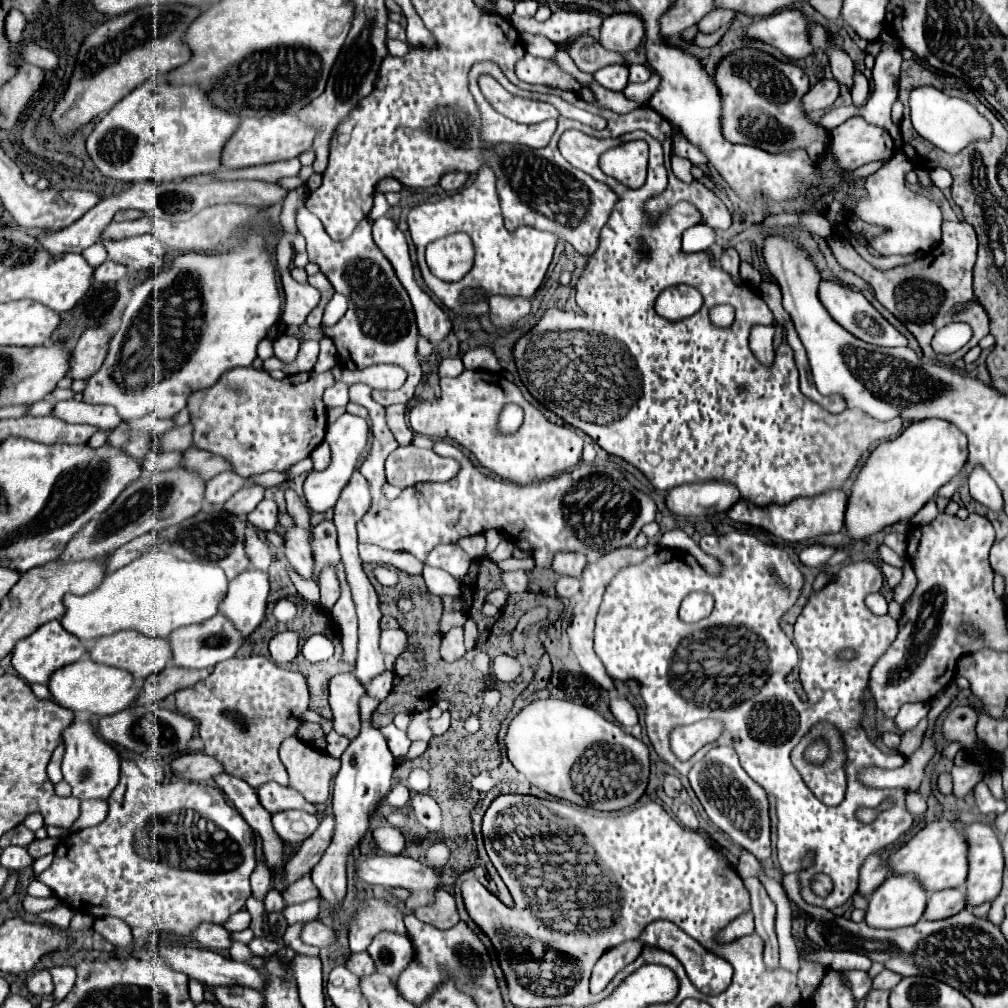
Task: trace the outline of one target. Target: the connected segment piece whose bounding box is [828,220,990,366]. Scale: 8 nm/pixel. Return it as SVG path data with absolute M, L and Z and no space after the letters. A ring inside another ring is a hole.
M944 220L942 222L942 238L940 244L932 250L928 250L924 256L916 258L912 264L906 266L896 266L892 270L880 272L874 266L870 266L844 238L838 236L830 236L828 244L836 256L836 260L840 262L840 266L844 266L846 270L852 270L854 274L862 276L874 290L876 300L888 310L892 312L910 332L912 336L918 340L922 352L926 358L938 360L946 366L952 366L956 360L960 360L970 348L974 348L990 330L988 330L988 314L984 312L982 306L972 304L968 310L954 314L952 306L954 304L964 304L974 300L974 292L972 292L972 272L974 272L974 264L976 264L978 238L974 228L966 222L950 222ZM936 314L940 316L938 322L934 320ZM950 322L966 322L972 328L972 340L958 352L950 354L950 356L942 356L936 354L930 346L932 336L946 324Z

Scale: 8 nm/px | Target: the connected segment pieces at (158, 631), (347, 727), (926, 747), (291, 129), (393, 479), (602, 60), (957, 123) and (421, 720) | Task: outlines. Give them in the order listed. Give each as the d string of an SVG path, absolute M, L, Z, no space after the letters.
M152 550L106 576L96 592L64 596L66 612L60 618L60 624L86 644L120 630L136 630L150 638L166 638L176 628L212 618L218 612L218 604L224 600L226 590L228 580L218 566L184 562L170 552Z
M338 674L330 680L330 708L334 730L354 740L360 734L360 712L358 700L364 696L364 686L354 674Z
M924 738L922 748L918 748L918 752L908 756L904 766L894 770L866 768L860 774L860 780L866 786L874 786L874 788L902 788L906 792L916 792L924 776L924 768L932 758L932 754L934 754L934 744L930 738Z
M290 114L246 118L240 122L236 132L228 138L228 144L224 144L220 164L224 168L248 168L248 166L270 164L270 162L278 162L278 160L290 160L290 158L296 158L298 154L310 150L314 136L316 136L314 128L304 126L302 122L298 122L296 116L290 116Z
M398 446L386 460L386 478L398 488L416 486L418 482L446 482L458 470L456 460L416 446Z
M580 36L578 40L572 40L572 44L560 44L558 48L564 48L568 56L574 60L574 64L588 74L594 74L598 68L606 64L619 63L628 66L624 57L604 50L600 40L594 36Z
M922 86L922 88L916 88L910 92L910 114L912 114L914 130L922 138L926 138L934 146L938 146L950 154L956 154L974 142L988 142L992 136L990 122L970 102L966 102L962 98L946 96L944 92L936 90L932 86Z
M428 710L424 712L416 712L414 718L412 718L412 724L408 726L408 738L414 742L414 740L430 740L432 738L432 732L428 728Z

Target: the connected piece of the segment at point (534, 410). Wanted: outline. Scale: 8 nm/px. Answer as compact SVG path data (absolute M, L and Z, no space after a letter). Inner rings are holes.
M464 370L456 378L442 378L440 390L442 392L440 392L438 398L420 400L410 408L412 430L422 434L422 436L428 436L428 438L452 438L452 440L456 440L460 446L470 450L486 470L498 474L504 480L510 480L510 482L516 482L516 484L540 482L544 478L552 478L556 474L572 470L582 458L582 450L585 445L582 436L578 436L574 428L560 426L546 420L542 411L522 396L522 392L518 390L516 384L512 384L510 380L506 380L498 374L492 374L492 372L486 372L486 370ZM510 402L518 404L524 410L524 424L514 434L500 434L496 430L494 418L498 418L504 404L510 404Z

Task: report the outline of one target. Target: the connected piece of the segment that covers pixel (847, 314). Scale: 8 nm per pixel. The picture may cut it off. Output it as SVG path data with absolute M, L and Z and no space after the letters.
M824 280L824 308L828 310L828 314L842 326L846 328L852 336L868 342L868 344L876 344L876 346L906 346L906 338L886 320L882 318L882 314L860 294L860 292L844 292L846 296L842 296L842 292L838 292L836 282Z

